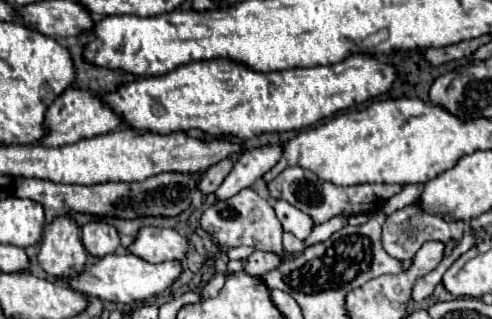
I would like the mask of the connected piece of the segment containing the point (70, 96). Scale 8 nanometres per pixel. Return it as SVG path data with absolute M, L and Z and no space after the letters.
M66 89L62 95L58 95L44 117L44 137L34 141L34 145L42 145L42 147L58 147L58 145L70 145L76 143L80 139L88 139L88 137L96 137L96 135L104 135L110 131L116 131L116 115L112 115L112 111L108 111L108 107L100 107L100 103L96 103L96 99L92 99L92 93L80 91L80 89Z

